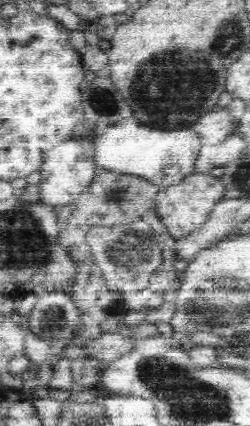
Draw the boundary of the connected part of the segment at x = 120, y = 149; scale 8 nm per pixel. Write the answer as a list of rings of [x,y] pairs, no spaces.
[[[134,118],[110,126],[101,134],[97,146],[97,165],[101,170],[116,170],[126,174],[147,178],[161,189],[177,185],[196,170],[201,148],[206,144],[201,131],[194,130],[158,130],[152,126],[138,124]]]

